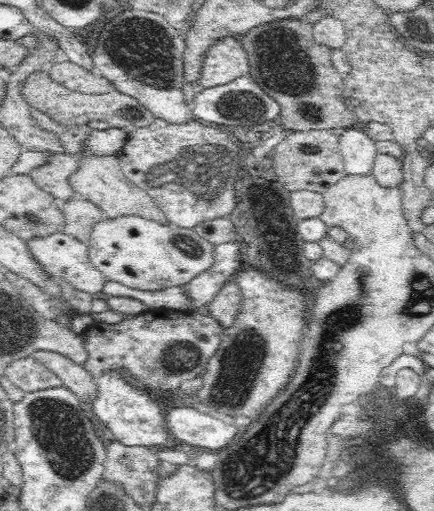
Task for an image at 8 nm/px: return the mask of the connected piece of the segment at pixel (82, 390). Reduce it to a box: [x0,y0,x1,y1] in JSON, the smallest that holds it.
[31,350,96,404]

